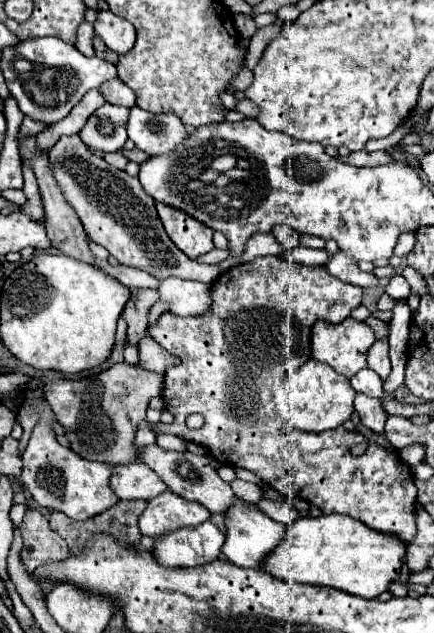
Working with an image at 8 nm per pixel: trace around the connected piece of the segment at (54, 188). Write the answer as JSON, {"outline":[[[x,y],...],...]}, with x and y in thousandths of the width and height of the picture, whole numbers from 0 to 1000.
{"outline":[[[41,213],[41,223],[46,223],[46,245],[51,245],[51,251],[69,251],[69,258],[74,258],[74,264],[78,264],[78,273],[83,273],[83,283],[88,283],[88,292],[92,292],[97,321],[101,321],[101,333],[106,333],[106,340],[101,340],[101,343],[106,343],[101,355],[106,355],[111,374],[115,374],[115,381],[120,381],[120,390],[124,390],[129,397],[138,397],[138,400],[147,400],[147,403],[175,409],[175,412],[184,409],[184,412],[207,415],[212,422],[221,422],[221,419],[217,419],[221,406],[217,406],[212,397],[207,397],[207,384],[203,384],[203,374],[198,374],[198,368],[194,368],[194,359],[189,359],[180,340],[171,340],[171,333],[161,330],[161,324],[143,314],[143,302],[134,302],[134,292],[124,289],[124,280],[115,276],[106,242],[83,242],[83,239],[78,239],[78,216],[55,220],[51,213]]]}

